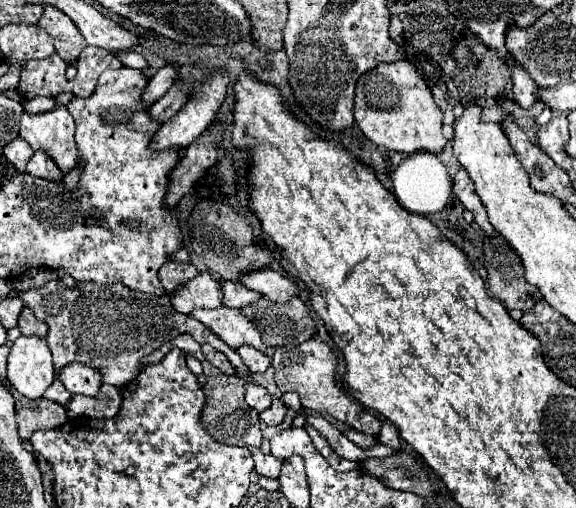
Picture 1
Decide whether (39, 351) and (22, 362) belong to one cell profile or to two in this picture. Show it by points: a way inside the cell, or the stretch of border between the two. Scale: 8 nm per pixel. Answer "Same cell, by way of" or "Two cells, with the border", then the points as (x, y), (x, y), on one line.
Same cell, by way of (30, 354)

